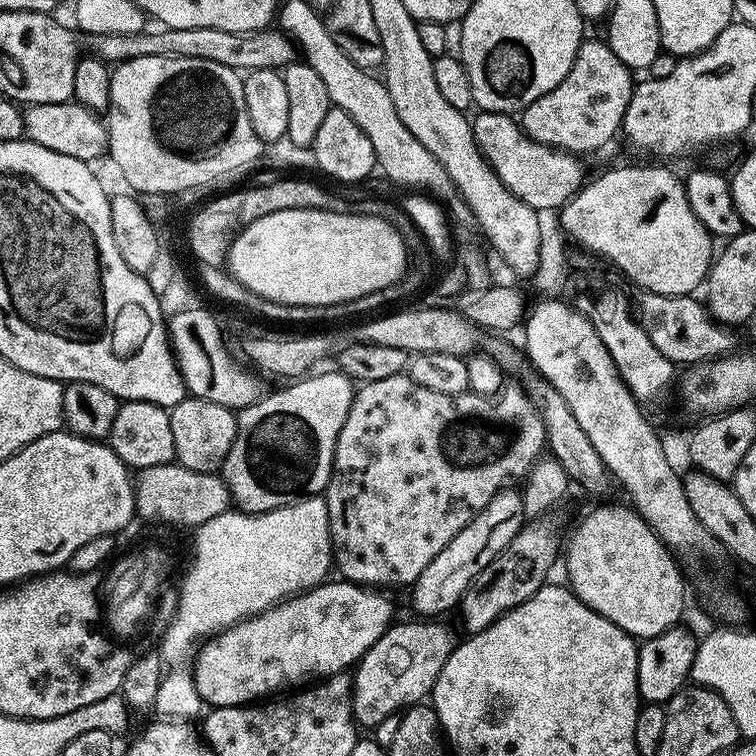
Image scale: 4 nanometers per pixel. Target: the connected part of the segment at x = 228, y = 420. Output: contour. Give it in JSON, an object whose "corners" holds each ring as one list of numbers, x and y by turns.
{"corners":[[188,396,168,413,170,430,174,433,176,460,183,468,199,472,219,473,224,467,224,459,230,454,230,446,234,446,236,437,236,412,226,406,218,406,218,402,203,400,197,396]]}

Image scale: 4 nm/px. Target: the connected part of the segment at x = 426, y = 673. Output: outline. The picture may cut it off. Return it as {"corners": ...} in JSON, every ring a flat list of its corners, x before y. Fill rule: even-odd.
{"corners":[[396,622,392,627,366,650,366,654,355,665,351,673,352,678,352,716,361,729,376,729,388,715,403,713,414,704,421,703,431,693,432,687,436,685,438,674,442,674,442,666,446,666,446,658,458,643,458,636,455,636,444,622]]}

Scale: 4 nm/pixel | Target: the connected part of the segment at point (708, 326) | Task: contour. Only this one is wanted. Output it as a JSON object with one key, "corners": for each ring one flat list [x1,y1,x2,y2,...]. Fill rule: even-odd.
{"corners":[[695,295,686,296,666,296,663,298,644,298,638,308,638,319,646,338,654,344,655,349,662,353,666,359,672,361,677,366,691,366,701,364,704,360,717,360,719,356,729,355,737,347,736,336,731,327,719,324,713,320,703,303,696,301]]}

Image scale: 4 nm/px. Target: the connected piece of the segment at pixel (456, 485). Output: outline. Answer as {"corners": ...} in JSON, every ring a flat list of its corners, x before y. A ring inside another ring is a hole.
{"corners":[[401,374,381,381,361,383,355,389,352,405,346,414,346,422,342,422,342,430,338,434,332,476,328,480,326,489,334,564,338,572,340,568,341,574,344,575,341,577,347,583,377,590,389,590,388,588,396,588,399,584,405,584,405,586,415,584,418,574,422,574,422,570,426,570,426,566,430,566,430,562,434,562,434,558,438,558,438,554,442,554,442,550,450,546,453,538,483,510,486,502,494,498,494,494,505,491,511,485,508,484,511,480,520,482,527,477,528,471,536,465,537,460,541,459,546,448,544,423,523,387,507,388,495,392,492,396,477,396,471,390,451,396,438,394,438,390,426,390,426,386,418,386,409,376]]}

